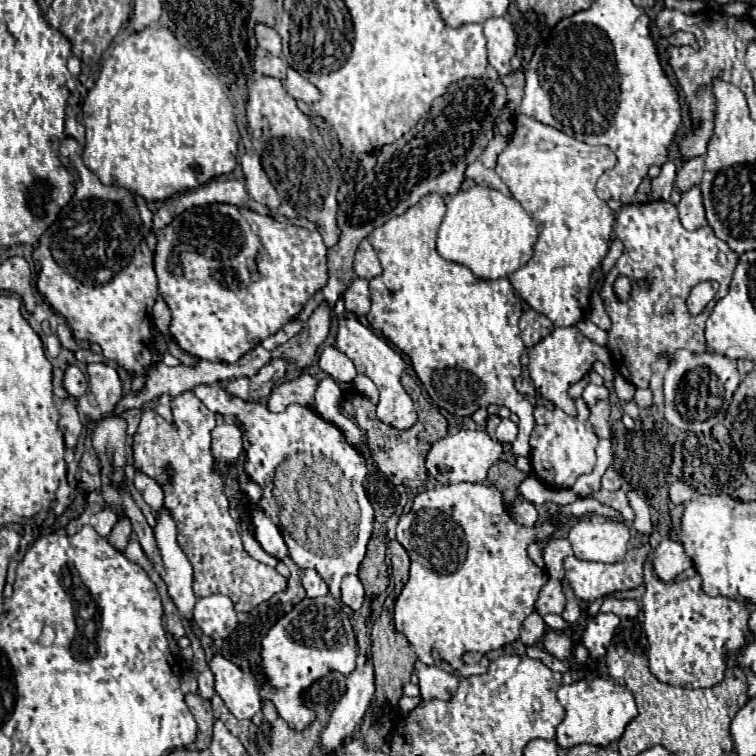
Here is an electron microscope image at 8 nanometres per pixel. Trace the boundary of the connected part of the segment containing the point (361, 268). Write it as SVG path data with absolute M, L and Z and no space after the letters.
M367 239L361 241L361 245L357 249L353 269L355 269L355 275L363 277L363 279L373 279L373 277L377 277L383 271L381 263L377 259L377 253L375 253L373 245Z

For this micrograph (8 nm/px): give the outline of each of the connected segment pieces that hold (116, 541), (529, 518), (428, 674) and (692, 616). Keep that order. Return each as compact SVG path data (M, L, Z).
M119 515L119 521L117 521L117 527L113 527L111 535L109 535L109 543L117 549L117 551L123 551L127 547L127 541L131 539L131 527L129 527L129 519L125 519L125 515Z
M519 497L519 499L515 499L515 503L513 503L513 507L511 507L511 517L517 521L517 523L521 523L521 525L525 525L525 527L533 527L535 523L537 523L537 509L535 509L535 505L533 503L529 503L527 499L523 499L523 497Z
M417 667L415 671L419 677L421 703L429 699L449 699L459 685L457 677L439 667Z
M651 561L645 563L645 595L641 599L643 605L643 627L647 633L647 641L649 641L649 669L651 673L669 685L675 687L713 687L717 683L721 683L723 679L723 671L727 667L727 651L737 651L739 647L743 647L743 643L747 643L751 639L747 621L749 621L749 611L745 609L743 603L729 599L729 597L709 597L703 593L701 589L701 577L695 575L691 579L683 579L683 581L661 581L655 573L653 573L653 565Z

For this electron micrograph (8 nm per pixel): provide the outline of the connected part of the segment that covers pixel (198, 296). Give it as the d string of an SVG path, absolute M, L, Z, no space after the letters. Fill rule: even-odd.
M225 203L193 207L177 215L155 235L157 249L153 265L159 279L159 293L173 315L171 335L183 351L207 361L235 363L241 359L265 337L277 333L285 323L293 321L329 277L327 247L319 231L307 231L257 213L255 227L251 227L239 207ZM259 247L265 249L267 257L259 257Z

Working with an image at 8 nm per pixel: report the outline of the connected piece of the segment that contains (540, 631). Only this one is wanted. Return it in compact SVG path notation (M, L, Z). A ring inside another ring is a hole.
M531 613L521 627L521 641L525 645L535 645L541 641L541 637L545 635L545 623L541 619L539 613Z

